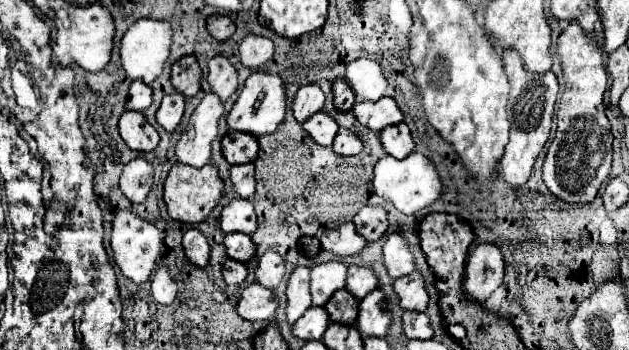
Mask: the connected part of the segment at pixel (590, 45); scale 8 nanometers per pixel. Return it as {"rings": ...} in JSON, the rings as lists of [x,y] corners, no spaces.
{"rings":[[[577,23],[565,25],[555,47],[559,51],[557,57],[561,61],[565,85],[557,105],[555,139],[543,163],[543,181],[547,189],[565,203],[591,203],[609,177],[613,159],[613,133],[603,107],[603,93],[607,89],[605,55],[595,39],[585,35]]]}

